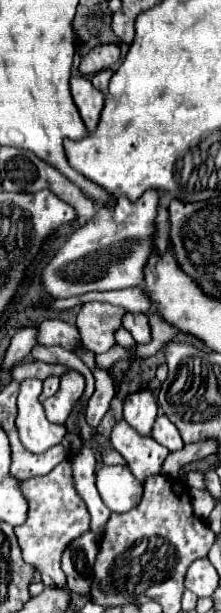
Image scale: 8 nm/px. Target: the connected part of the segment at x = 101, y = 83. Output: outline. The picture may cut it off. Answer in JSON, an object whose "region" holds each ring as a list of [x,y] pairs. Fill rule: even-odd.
{"region":[[[106,69],[106,71],[98,71],[96,75],[92,75],[90,81],[92,81],[92,85],[94,85],[98,91],[106,93],[106,91],[108,91],[108,81],[110,81],[110,77],[112,77],[112,71]]]}

